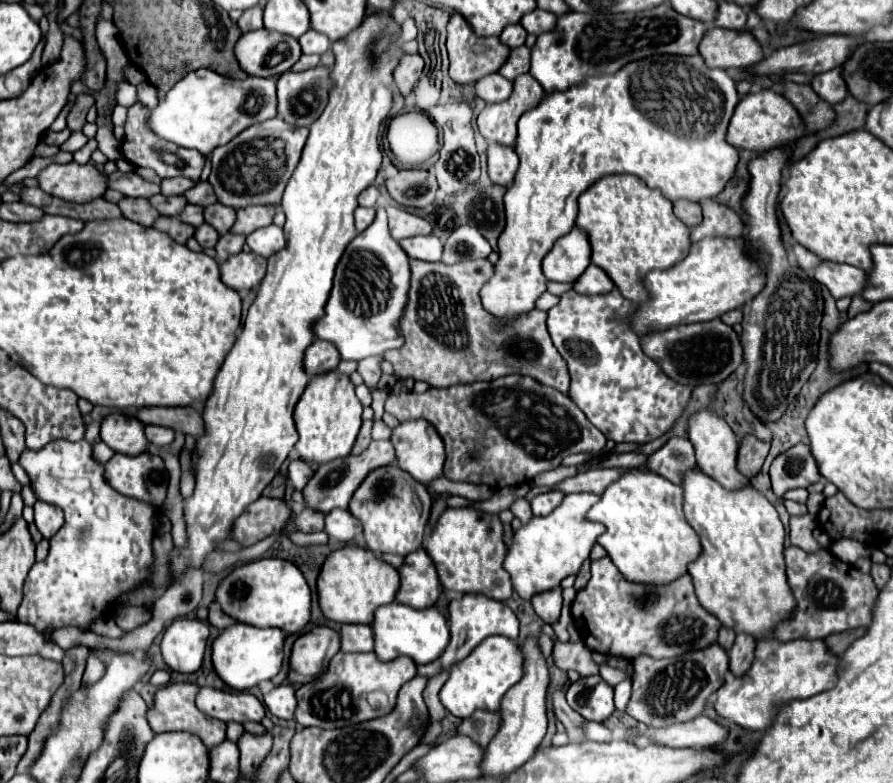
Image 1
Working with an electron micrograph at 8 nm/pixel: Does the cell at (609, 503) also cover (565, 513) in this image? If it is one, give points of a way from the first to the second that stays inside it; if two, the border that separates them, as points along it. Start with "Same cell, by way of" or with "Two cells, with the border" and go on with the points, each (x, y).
Two cells, with the border (597, 542), (597, 539), (604, 534), (605, 526), (602, 523), (591, 521), (587, 515), (592, 506), (600, 501), (600, 495)

